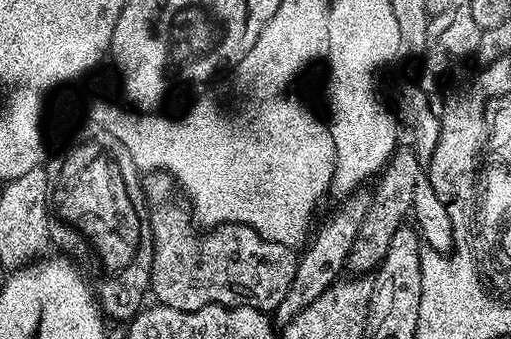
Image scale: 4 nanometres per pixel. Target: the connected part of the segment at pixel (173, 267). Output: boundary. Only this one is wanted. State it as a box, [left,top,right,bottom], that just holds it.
[144,172,300,313]

